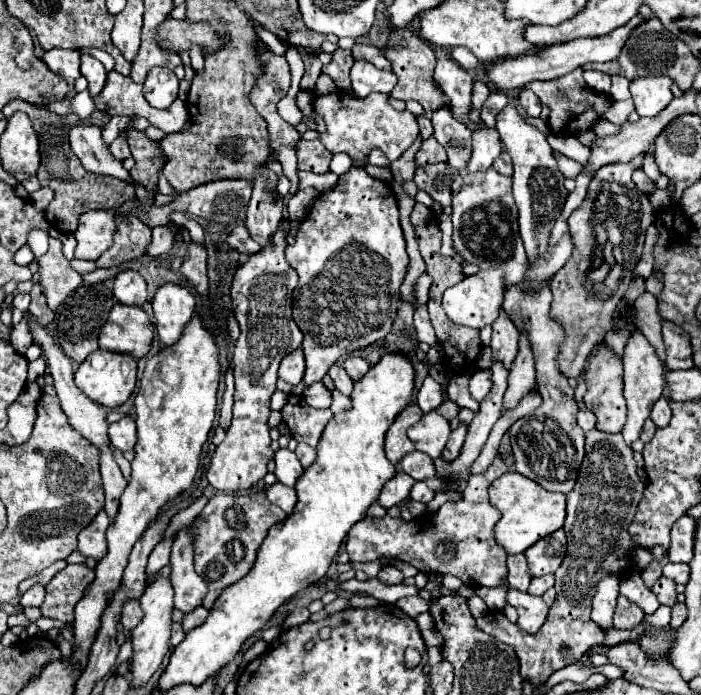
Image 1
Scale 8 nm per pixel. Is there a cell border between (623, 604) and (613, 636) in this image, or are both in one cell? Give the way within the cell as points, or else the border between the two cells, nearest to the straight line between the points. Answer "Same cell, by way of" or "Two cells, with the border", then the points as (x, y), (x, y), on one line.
Two cells, with the border (613, 627), (617, 628), (618, 630), (632, 631), (634, 628), (636, 628), (637, 625), (641, 625)

